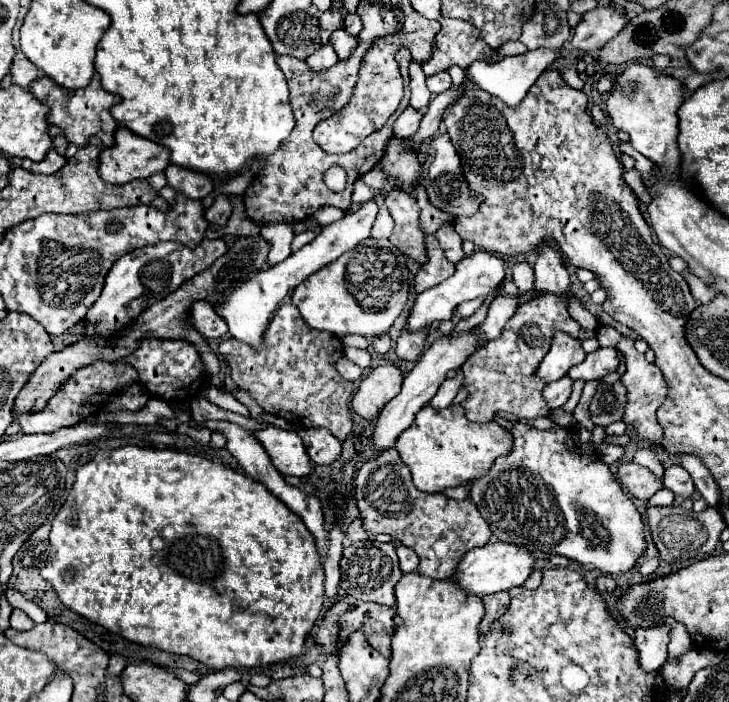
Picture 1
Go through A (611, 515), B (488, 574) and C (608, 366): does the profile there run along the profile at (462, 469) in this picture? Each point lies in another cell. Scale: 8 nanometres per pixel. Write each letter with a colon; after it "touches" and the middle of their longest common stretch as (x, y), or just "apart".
A: touches (496, 459)
B: apart
C: apart

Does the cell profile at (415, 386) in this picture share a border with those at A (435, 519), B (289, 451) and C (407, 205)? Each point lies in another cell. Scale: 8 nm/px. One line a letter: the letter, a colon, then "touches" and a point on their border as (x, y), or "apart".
A: touches (383, 450)
B: apart
C: apart

